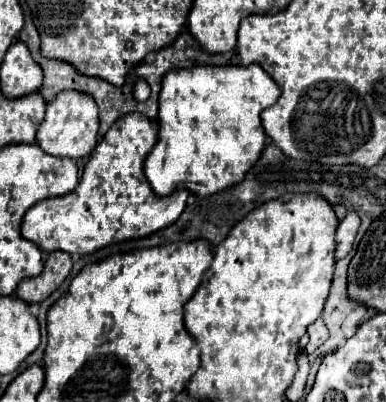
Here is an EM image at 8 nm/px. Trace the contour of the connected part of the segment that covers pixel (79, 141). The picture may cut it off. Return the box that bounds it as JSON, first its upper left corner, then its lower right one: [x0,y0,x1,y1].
[37,91,99,159]

